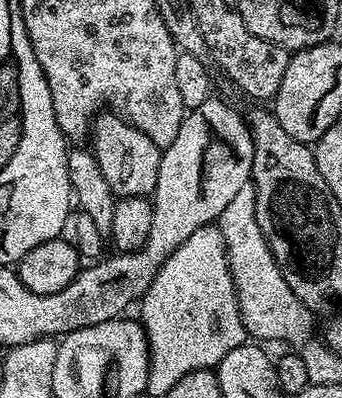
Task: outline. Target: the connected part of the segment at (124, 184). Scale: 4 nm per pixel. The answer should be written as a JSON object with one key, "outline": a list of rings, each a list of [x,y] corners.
{"outline":[[[103,114],[96,119],[90,133],[90,147],[105,181],[112,188],[116,198],[124,196],[150,197],[157,186],[157,170],[161,166],[163,153],[151,138],[137,126],[118,114]]]}

